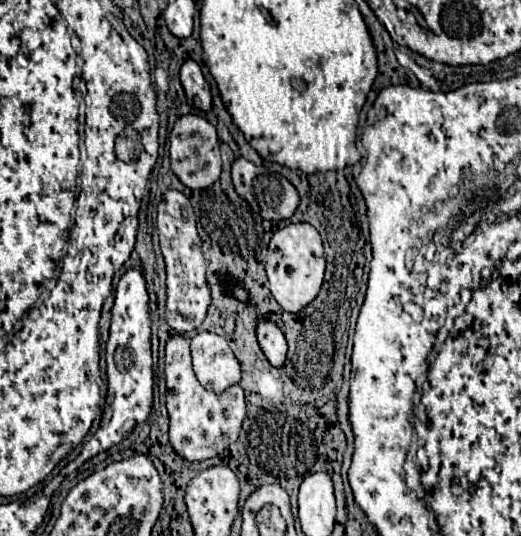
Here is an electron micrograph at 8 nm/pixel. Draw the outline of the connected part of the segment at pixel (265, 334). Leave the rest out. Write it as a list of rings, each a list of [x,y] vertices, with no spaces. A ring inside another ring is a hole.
[[[260,321],[258,325],[258,341],[266,355],[266,359],[274,367],[282,367],[288,355],[288,343],[284,339],[284,333],[272,323],[272,321]]]

